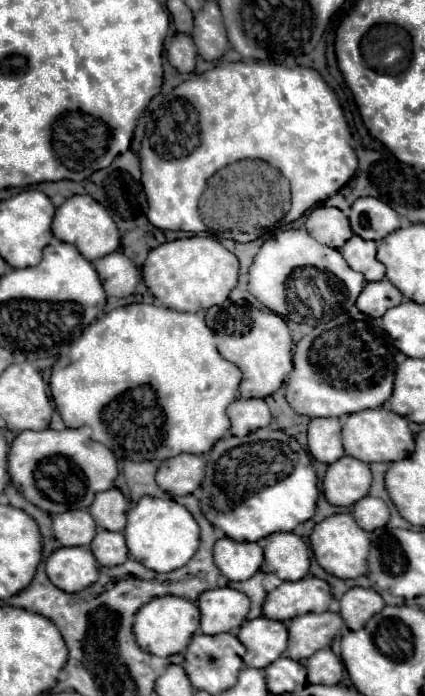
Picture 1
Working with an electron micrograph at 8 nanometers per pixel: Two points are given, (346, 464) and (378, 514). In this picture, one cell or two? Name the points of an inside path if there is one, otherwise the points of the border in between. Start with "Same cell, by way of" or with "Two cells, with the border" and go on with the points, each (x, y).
Two cells, with the border (352, 508), (358, 501), (360, 501), (360, 499), (367, 497), (369, 494)

